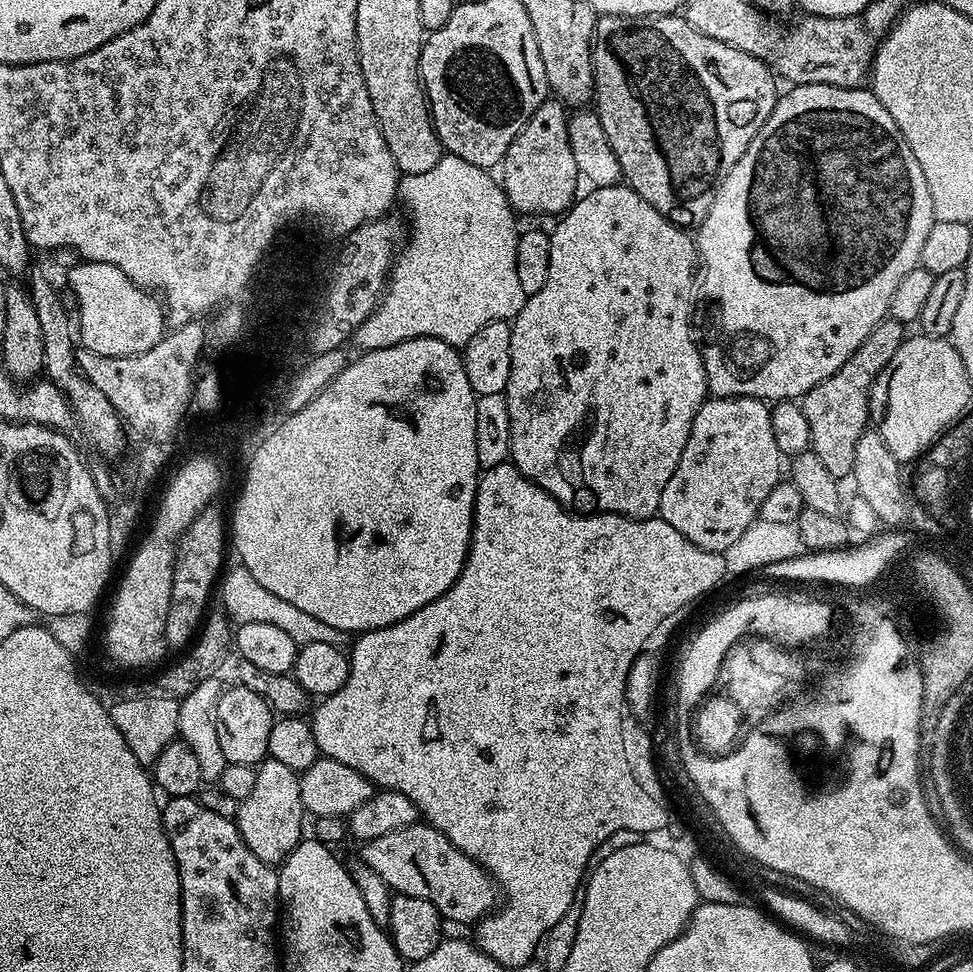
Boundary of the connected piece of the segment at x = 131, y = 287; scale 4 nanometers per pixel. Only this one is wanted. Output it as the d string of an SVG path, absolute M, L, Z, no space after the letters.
M93 260L76 262L76 265L68 272L68 288L76 295L76 304L80 307L80 320L78 316L79 335L81 337L84 335L86 339L92 340L90 350L94 354L106 354L110 358L126 358L127 356L133 356L134 354L149 352L158 341L164 339L166 335L166 312L162 307L161 301L157 299L155 295L149 294L145 289L139 288L134 282L130 282L130 278L126 278L126 274L122 274L122 270L118 270L118 266L110 266L110 262L94 262Z

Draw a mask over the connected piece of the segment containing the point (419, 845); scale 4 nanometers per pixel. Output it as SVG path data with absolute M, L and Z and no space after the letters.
M417 822L402 830L382 834L382 838L367 841L363 848L364 862L382 878L385 886L401 896L430 901L445 921L472 926L497 907L496 881L480 863L462 854L462 850L452 845L450 838L427 822Z

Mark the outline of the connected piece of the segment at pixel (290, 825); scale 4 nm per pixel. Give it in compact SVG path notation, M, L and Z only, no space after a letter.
M271 758L265 759L256 768L254 790L245 800L239 801L240 808L234 815L236 829L240 837L254 850L257 858L262 862L279 866L283 864L302 839L300 831L304 828L306 813L300 797L300 778L297 772L290 770L290 766L282 766L282 762Z

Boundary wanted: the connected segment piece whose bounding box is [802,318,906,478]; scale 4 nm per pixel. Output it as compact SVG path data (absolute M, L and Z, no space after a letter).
M891 318L878 322L878 326L870 334L870 338L866 338L866 342L862 342L862 346L858 346L858 350L854 354L850 354L850 358L846 358L846 362L842 362L842 366L838 370L834 370L834 374L830 374L830 378L818 382L818 386L814 386L803 396L802 407L806 414L806 423L810 426L810 451L821 460L822 466L826 466L826 470L830 470L832 476L851 477L854 466L854 450L858 447L858 438L862 438L862 434L869 431L870 428L868 411L870 390L874 386L878 374L886 366L886 362L890 362L890 358L894 358L894 353L898 351L898 346L902 346L904 339L906 339L906 326L902 322Z

